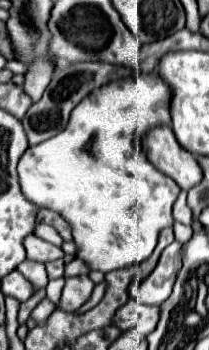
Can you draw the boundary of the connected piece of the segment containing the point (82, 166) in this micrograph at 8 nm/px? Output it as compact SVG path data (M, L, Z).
M157 72L153 74L147 74L147 76L139 76L139 78L125 78L125 80L117 80L113 82L113 86L105 86L105 90L95 90L93 94L89 94L89 98L85 98L85 102L81 102L81 106L77 106L77 110L73 110L71 118L69 118L69 124L63 132L59 132L57 136L37 144L37 146L29 146L27 152L21 156L19 164L17 164L17 174L19 174L19 186L21 186L21 194L35 206L41 206L41 208L47 208L47 210L53 210L57 214L61 214L73 228L73 242L77 246L77 258L81 258L89 272L93 270L99 270L103 274L111 272L111 270L119 270L119 268L127 268L127 266L133 266L133 264L141 264L143 260L147 260L157 244L157 236L163 228L167 226L173 226L173 204L181 192L181 188L177 186L175 180L171 180L169 176L165 176L163 172L159 172L147 158L145 154L139 150L139 142L145 135L147 130L159 126L162 124L169 125L171 123L171 114L169 114L169 98L171 98L171 90L169 86L165 86L165 82L161 80L161 76Z

